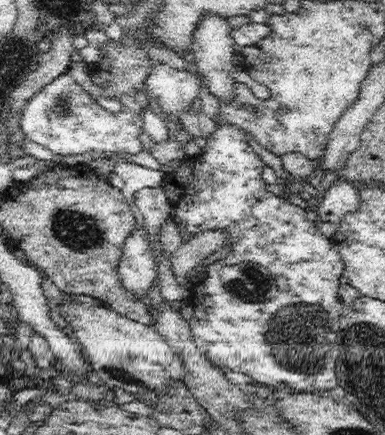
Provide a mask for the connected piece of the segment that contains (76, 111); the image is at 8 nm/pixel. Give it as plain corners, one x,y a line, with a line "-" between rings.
68,72
54,78
37,92
24,106
19,121
26,139
32,139
56,155
82,154
89,150
100,154
119,152
134,155
143,150
138,139
143,125
141,113
127,108
121,108
117,113
102,109

